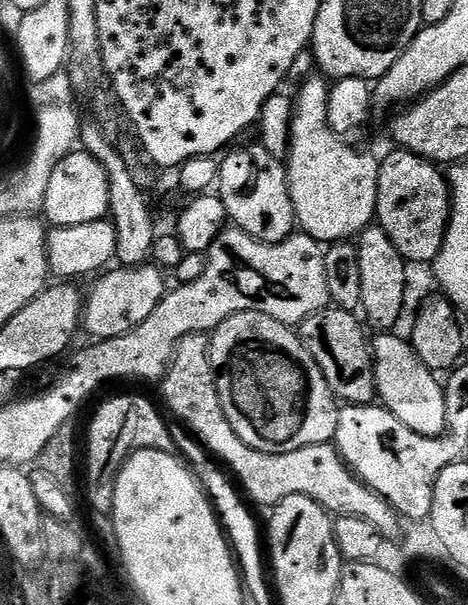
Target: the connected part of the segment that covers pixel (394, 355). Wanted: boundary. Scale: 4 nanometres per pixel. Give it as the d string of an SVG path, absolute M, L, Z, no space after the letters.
M380 334L377 335L380 336L377 340L371 341L376 365L376 395L379 403L388 408L390 414L394 414L394 418L398 418L398 422L410 426L410 430L414 434L443 436L448 431L448 414L446 412L446 398L444 397L445 385L441 381L440 384L436 381L439 380L437 373L423 364L422 358L419 357L405 337L403 340L400 336L392 335L396 334Z

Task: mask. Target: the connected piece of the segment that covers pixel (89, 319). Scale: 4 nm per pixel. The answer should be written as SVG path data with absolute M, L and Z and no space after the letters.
M152 262L142 264L139 268L116 266L105 271L99 277L101 280L93 286L92 293L87 293L82 317L83 331L88 331L93 336L91 339L99 342L125 336L130 334L130 330L142 326L142 322L146 322L146 318L158 310L169 291L170 284L164 281L163 275L165 273Z

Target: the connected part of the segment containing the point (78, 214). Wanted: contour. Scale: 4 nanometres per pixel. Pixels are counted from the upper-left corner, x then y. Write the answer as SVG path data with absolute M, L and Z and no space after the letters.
M83 150L71 152L50 174L42 216L53 228L82 226L84 222L105 219L110 212L110 182L102 162Z

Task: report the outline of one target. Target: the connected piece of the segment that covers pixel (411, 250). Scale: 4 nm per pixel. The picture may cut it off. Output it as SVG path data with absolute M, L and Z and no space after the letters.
M395 150L380 160L376 220L409 265L435 261L442 250L450 215L450 184L439 167L412 152Z

